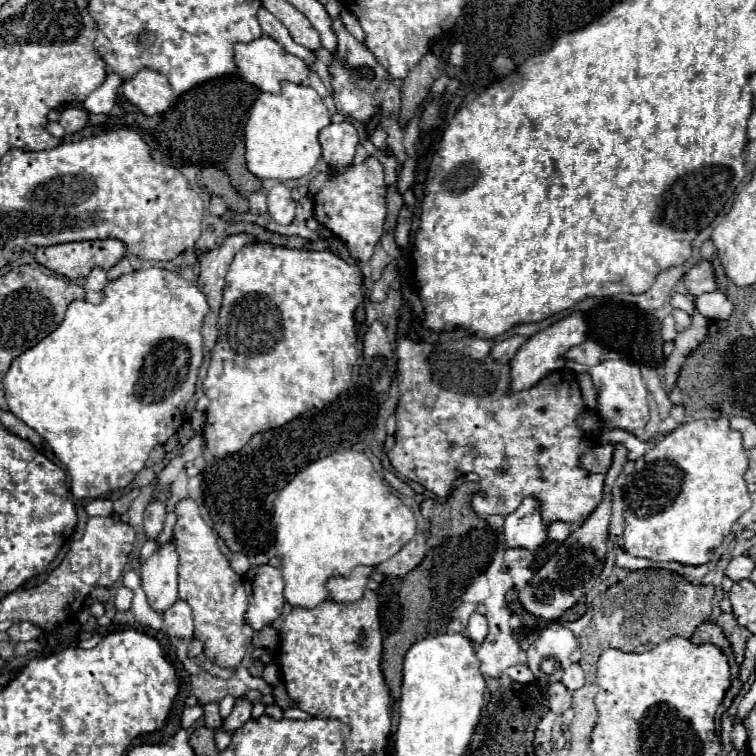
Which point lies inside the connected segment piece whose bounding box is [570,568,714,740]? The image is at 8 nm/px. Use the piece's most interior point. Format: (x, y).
(648, 606)

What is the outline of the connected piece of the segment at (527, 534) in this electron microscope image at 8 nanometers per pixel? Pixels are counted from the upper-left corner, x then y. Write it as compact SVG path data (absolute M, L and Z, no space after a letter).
M532 496L506 516L504 520L504 542L510 548L528 548L536 550L546 540L548 526L540 516L540 502Z

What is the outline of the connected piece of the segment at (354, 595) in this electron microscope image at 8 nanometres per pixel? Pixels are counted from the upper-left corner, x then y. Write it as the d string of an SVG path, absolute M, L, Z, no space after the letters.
M356 566L350 576L332 576L326 580L326 588L330 592L330 600L334 602L356 602L366 590L368 576L372 566Z

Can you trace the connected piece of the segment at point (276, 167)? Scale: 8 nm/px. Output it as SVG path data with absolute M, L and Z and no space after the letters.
M282 82L280 94L262 92L250 108L250 118L244 132L248 170L260 180L290 180L310 174L322 156L318 132L328 124L328 108L324 106L318 92L310 86Z

